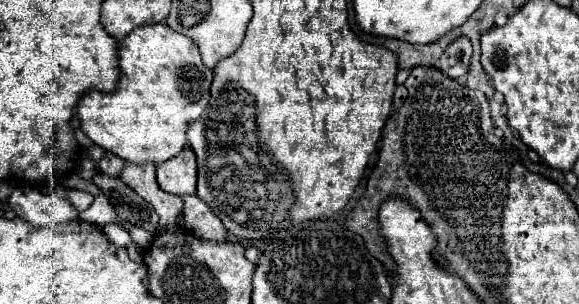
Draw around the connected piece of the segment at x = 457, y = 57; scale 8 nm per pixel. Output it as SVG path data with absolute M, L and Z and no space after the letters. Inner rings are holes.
M468 38L454 40L440 58L440 70L450 78L460 78L468 72L472 56L472 44Z

